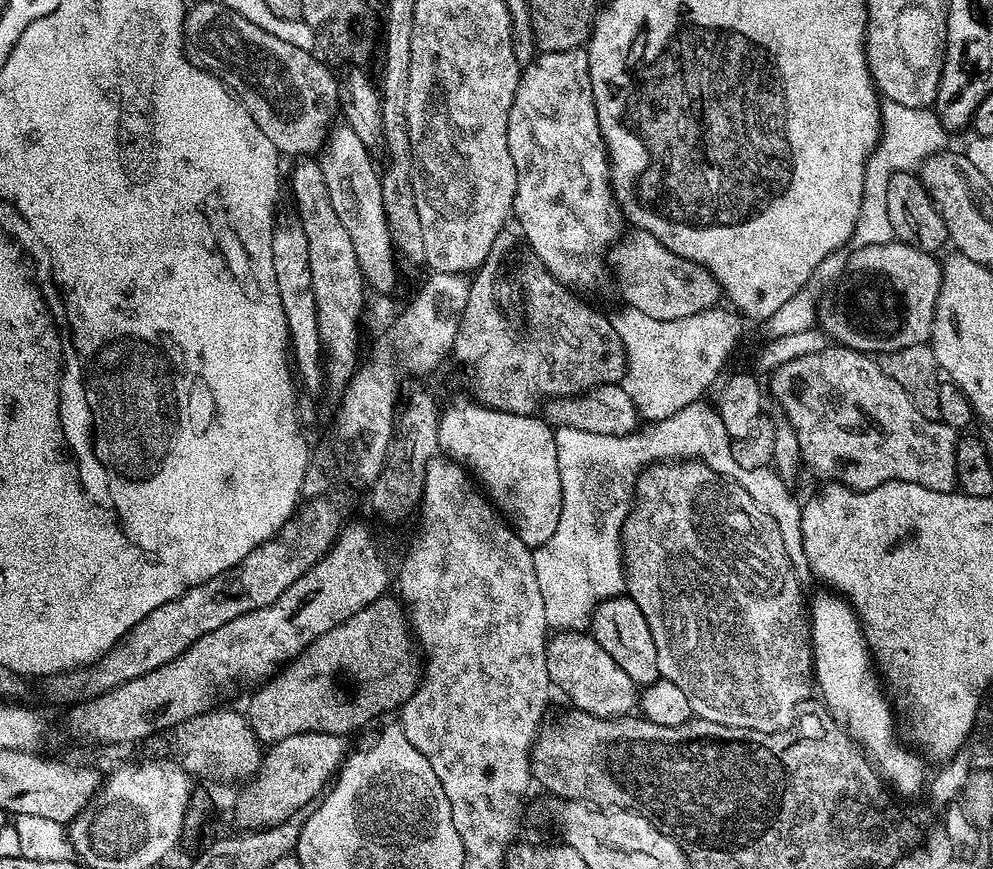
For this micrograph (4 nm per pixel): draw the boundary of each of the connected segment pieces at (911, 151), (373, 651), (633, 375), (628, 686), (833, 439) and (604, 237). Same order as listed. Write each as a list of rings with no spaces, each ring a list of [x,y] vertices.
[[[884,100],[880,106],[880,142],[868,156],[864,171],[863,196],[851,243],[855,249],[891,243],[895,236],[886,212],[886,187],[894,173],[915,171],[924,160],[945,149],[948,130],[933,109],[903,106]]]
[[[385,594],[346,622],[334,626],[334,630],[326,630],[326,634],[314,638],[308,649],[301,652],[283,671],[261,683],[248,700],[248,725],[264,746],[307,732],[347,737],[348,732],[362,727],[371,716],[380,716],[383,712],[395,713],[403,708],[405,702],[415,694],[421,679],[422,660],[414,651],[414,636],[410,631],[408,613],[395,595]]]
[[[717,306],[698,314],[690,314],[690,318],[678,318],[677,320],[650,318],[650,314],[642,314],[630,307],[625,307],[623,311],[611,313],[610,316],[613,328],[617,331],[618,338],[621,339],[622,346],[625,348],[627,368],[622,383],[626,394],[634,402],[637,413],[643,419],[645,416],[645,421],[648,422],[670,418],[670,414],[678,414],[678,410],[701,399],[705,395],[703,392],[712,383],[715,385],[721,379],[720,371],[727,366],[728,359],[731,358],[732,351],[736,348],[736,343],[740,344],[742,340],[741,317],[724,306]]]
[[[560,630],[549,635],[546,670],[549,681],[572,699],[571,707],[575,711],[594,714],[598,718],[627,716],[637,711],[638,685],[587,631]]]
[[[829,346],[818,354],[806,354],[802,358],[794,358],[794,362],[782,362],[782,366],[778,366],[770,373],[769,380],[772,381],[766,384],[767,391],[770,393],[771,399],[772,396],[776,399],[777,406],[784,408],[784,416],[788,419],[788,424],[792,427],[793,434],[796,435],[796,444],[800,447],[801,458],[821,476],[821,481],[844,484],[846,487],[854,489],[855,492],[874,490],[878,486],[882,486],[891,480],[914,482],[918,486],[926,486],[926,490],[938,490],[939,492],[957,491],[957,429],[946,426],[940,420],[931,420],[922,415],[918,410],[918,406],[914,406],[910,394],[906,394],[906,390],[902,390],[902,386],[898,386],[898,382],[894,382],[894,378],[890,378],[890,374],[883,372],[880,368],[879,359],[873,358],[869,353],[859,352],[853,348]]]
[[[584,48],[540,52],[535,60],[523,65],[518,90],[508,111],[506,142],[516,171],[512,216],[520,223],[519,235],[524,235],[532,247],[531,255],[541,260],[552,277],[568,289],[598,287],[604,268],[606,272],[606,257],[625,235],[626,221],[612,190],[608,147],[598,126]]]

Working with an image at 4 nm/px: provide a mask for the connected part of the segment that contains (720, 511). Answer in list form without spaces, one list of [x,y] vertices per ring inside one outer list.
[[[673,460],[650,464],[636,479],[636,495],[632,508],[628,511],[626,522],[622,526],[620,546],[624,550],[624,582],[626,595],[638,602],[638,610],[646,617],[646,626],[654,634],[654,650],[658,650],[658,670],[663,679],[674,682],[686,698],[690,698],[693,713],[699,719],[718,722],[726,726],[738,726],[763,732],[780,732],[789,728],[804,704],[814,696],[814,669],[812,667],[812,625],[810,608],[800,589],[797,569],[793,568],[782,546],[780,525],[736,480],[726,480],[710,466],[700,460]]]

